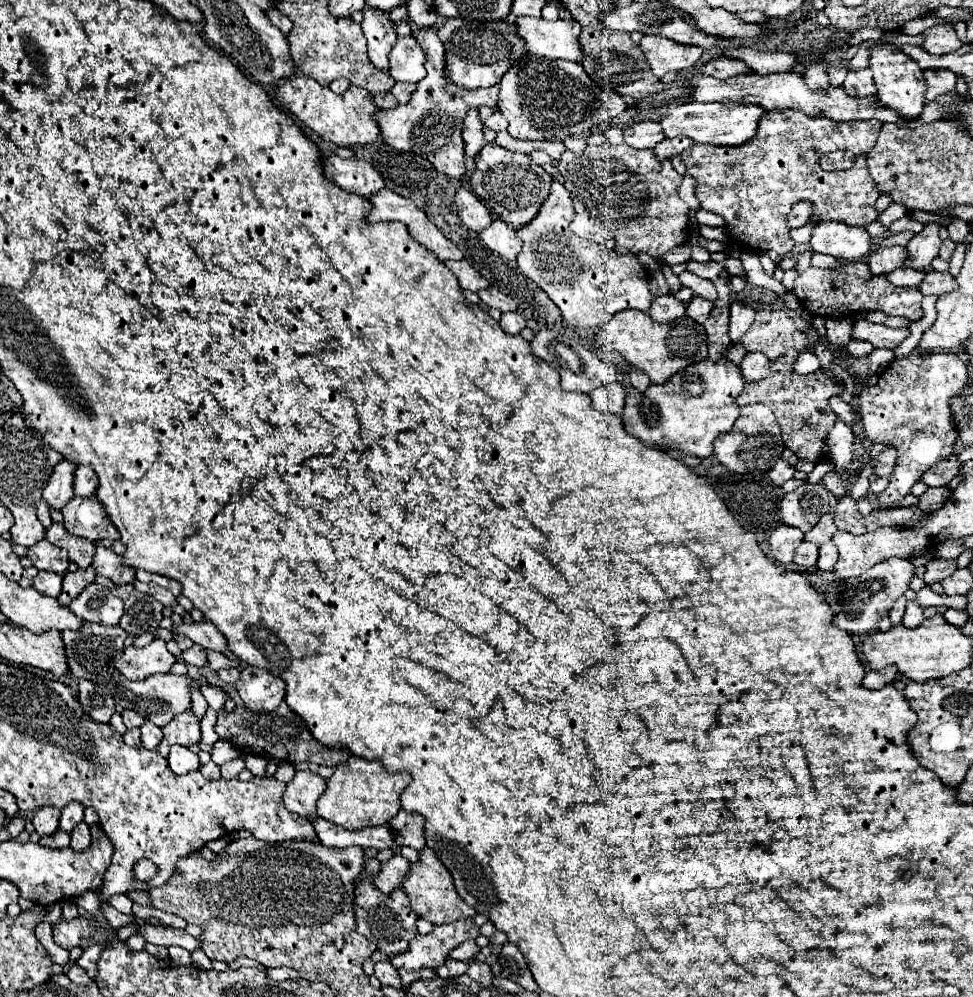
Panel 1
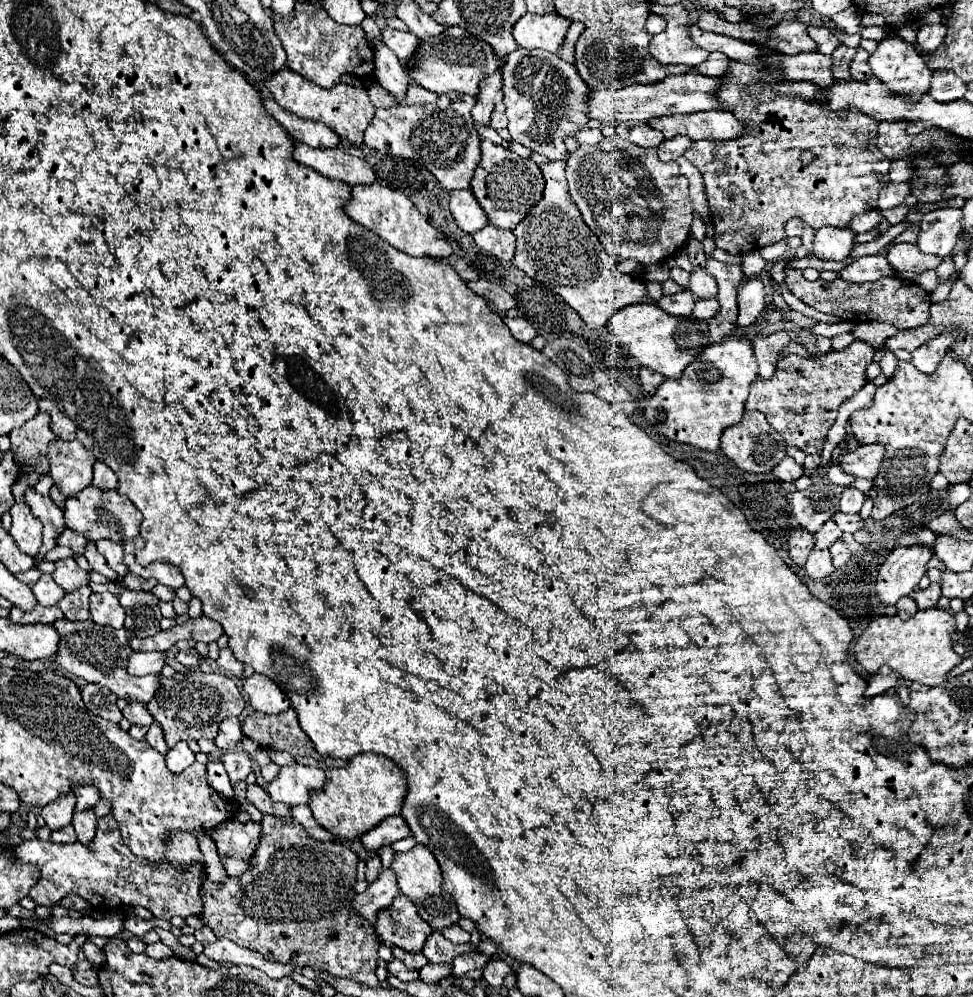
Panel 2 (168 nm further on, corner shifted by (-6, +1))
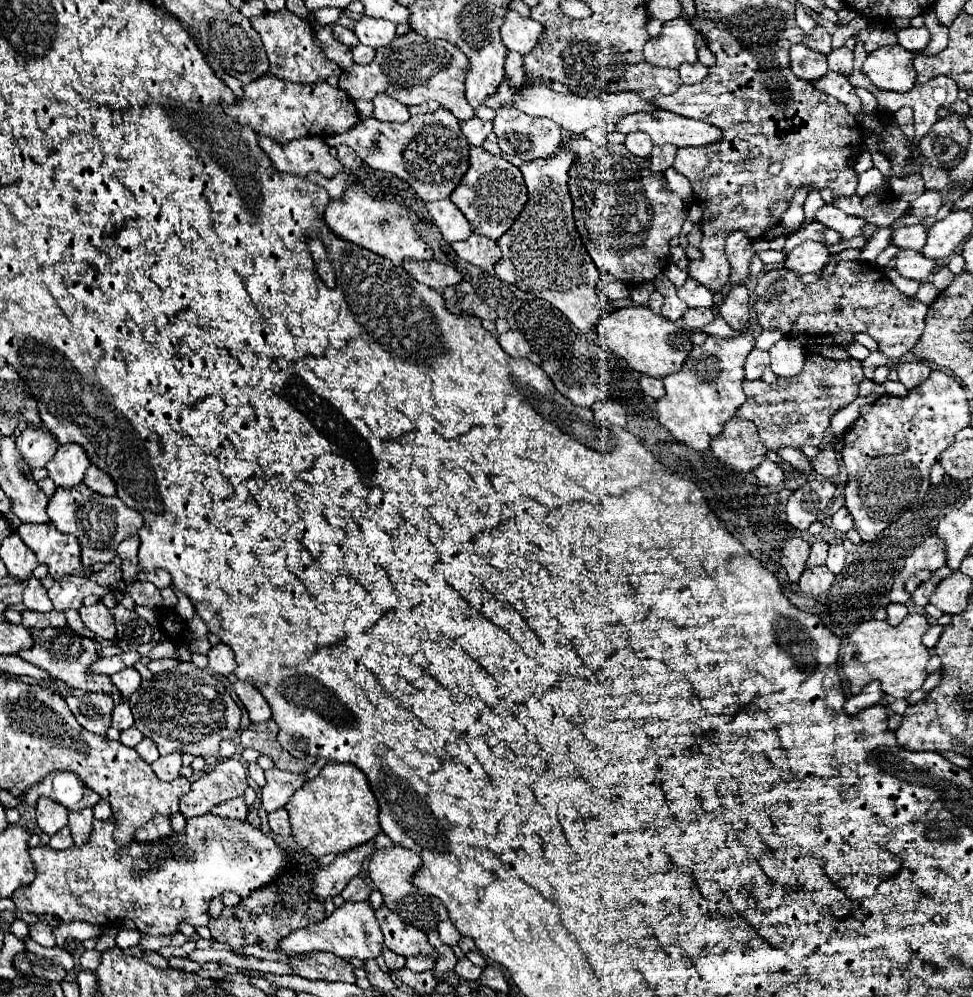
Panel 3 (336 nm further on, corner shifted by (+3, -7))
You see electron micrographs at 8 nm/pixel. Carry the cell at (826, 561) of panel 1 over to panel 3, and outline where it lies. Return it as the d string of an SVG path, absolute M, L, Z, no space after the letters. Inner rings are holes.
M833 539L829 543L829 555L827 555L827 563L831 573L841 573L841 569L845 567L845 549L843 549L843 541L841 539Z

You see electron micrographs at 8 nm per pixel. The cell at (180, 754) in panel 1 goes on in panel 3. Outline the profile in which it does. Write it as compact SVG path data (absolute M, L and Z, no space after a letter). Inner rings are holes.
M171 753L171 755L159 757L151 767L153 767L155 775L157 775L161 781L173 781L173 779L179 777L181 755L179 755L179 753Z

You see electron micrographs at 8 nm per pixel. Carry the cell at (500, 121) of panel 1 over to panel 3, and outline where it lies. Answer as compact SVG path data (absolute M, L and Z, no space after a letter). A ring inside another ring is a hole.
M473 117L467 123L461 123L461 129L467 135L467 141L471 145L481 145L487 139L487 135L493 131L493 123L481 121L479 117Z

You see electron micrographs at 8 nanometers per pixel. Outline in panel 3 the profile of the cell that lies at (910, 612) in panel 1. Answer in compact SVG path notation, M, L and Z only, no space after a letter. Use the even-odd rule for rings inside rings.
M931 575L931 579L923 581L923 583L915 589L915 593L911 595L911 597L913 597L913 603L919 605L919 607L925 607L925 605L929 603L929 597L931 597L931 593L933 593L933 589L937 587L939 581L941 581L941 579L935 577L935 575Z

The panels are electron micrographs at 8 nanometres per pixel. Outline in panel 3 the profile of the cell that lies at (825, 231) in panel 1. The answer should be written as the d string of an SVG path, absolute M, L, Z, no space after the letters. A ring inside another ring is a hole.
M805 241L787 253L785 265L795 273L817 273L827 265L829 257L831 253L825 243Z

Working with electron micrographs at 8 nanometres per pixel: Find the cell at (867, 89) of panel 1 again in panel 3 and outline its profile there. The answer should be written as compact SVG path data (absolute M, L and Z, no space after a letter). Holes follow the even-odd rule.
M841 47L841 49L833 49L829 55L829 67L845 77L849 77L851 69L853 69L853 51L847 49L847 47Z

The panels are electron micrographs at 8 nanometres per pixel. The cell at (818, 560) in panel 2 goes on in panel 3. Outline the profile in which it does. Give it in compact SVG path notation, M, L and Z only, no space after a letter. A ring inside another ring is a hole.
M817 565L817 567L807 567L803 571L799 579L799 587L809 595L821 595L829 589L833 581L835 581L835 575L825 565Z

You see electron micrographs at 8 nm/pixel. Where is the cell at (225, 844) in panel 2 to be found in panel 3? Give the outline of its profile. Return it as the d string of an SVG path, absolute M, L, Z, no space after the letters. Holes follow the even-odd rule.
M211 813L207 815L201 815L201 817L193 817L193 819L187 819L187 827L185 827L185 833L175 833L171 839L167 841L155 841L155 843L131 843L127 847L121 847L113 841L113 821L107 819L107 821L93 821L93 828L91 831L91 839L81 845L81 847L69 847L69 849L63 849L63 851L55 851L51 847L31 847L29 849L29 855L33 859L33 865L35 865L35 881L31 885L24 886L15 891L12 895L13 901L15 901L15 907L19 911L25 911L25 913L37 913L37 915L53 915L61 921L87 921L87 923L95 923L95 925L105 925L107 921L113 921L113 919L131 919L135 921L137 929L141 933L149 933L149 935L175 935L177 933L177 927L181 923L189 923L189 925L207 925L209 923L209 901L213 897L219 897L223 895L225 891L233 891L237 893L239 897L247 897L253 889L257 887L263 887L267 883L271 883L275 879L275 875L279 875L279 871L287 869L289 867L289 857L285 855L285 851L273 841L269 839L265 833L261 833L257 827L253 827L249 821L233 821L233 819L223 819L223 817L215 817Z

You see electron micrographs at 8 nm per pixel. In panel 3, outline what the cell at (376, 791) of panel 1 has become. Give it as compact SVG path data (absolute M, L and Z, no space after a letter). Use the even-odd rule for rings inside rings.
M327 763L315 779L305 781L305 785L295 791L285 809L289 811L293 825L291 835L307 853L317 859L327 853L345 853L351 847L363 845L381 833L377 819L379 807L369 787L369 779L359 767L351 763Z

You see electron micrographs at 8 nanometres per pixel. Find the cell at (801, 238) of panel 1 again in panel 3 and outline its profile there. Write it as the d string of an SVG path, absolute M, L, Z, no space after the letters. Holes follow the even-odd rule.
M769 249L769 251L763 251L763 253L759 253L759 257L761 257L761 261L763 261L763 263L779 267L779 265L785 261L787 253L785 253L785 251L771 251L771 249Z

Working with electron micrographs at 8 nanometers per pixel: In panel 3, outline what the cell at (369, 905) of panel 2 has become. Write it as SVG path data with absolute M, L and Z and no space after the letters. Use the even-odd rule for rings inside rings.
M369 901L361 903L343 903L335 909L333 915L329 915L321 923L313 923L309 927L291 931L289 937L285 937L279 943L281 951L285 953L301 953L301 951L331 951L337 957L359 957L359 959L377 959L381 955L383 947L383 933L379 927L379 921L375 919L375 909Z

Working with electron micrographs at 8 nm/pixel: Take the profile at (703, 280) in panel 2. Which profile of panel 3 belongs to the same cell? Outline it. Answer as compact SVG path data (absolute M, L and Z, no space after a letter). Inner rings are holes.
M687 279L685 285L677 291L679 299L685 301L689 307L711 307L713 305L713 293L703 287L699 281L695 279Z

